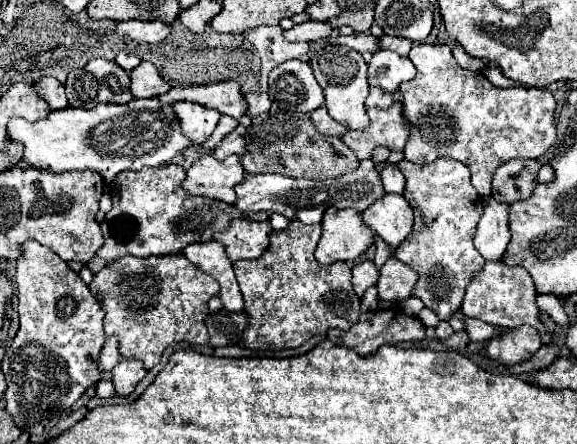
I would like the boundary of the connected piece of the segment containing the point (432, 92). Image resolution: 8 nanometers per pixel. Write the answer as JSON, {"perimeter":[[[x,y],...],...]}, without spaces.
{"perimeter":[[[415,43],[409,53],[417,75],[399,87],[399,101],[403,105],[405,123],[411,129],[407,145],[403,149],[405,157],[413,163],[427,165],[439,157],[455,159],[471,169],[473,187],[481,197],[489,197],[491,179],[499,165],[509,159],[537,159],[547,153],[557,143],[555,131],[555,99],[545,87],[511,87],[499,89],[487,81],[483,73],[473,73],[457,65],[451,47],[447,43]]]}

